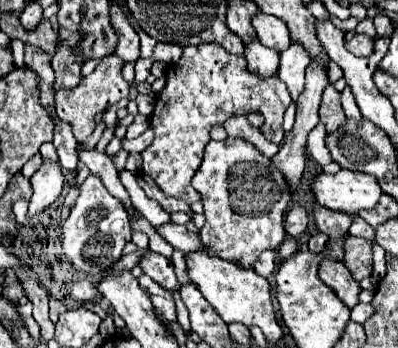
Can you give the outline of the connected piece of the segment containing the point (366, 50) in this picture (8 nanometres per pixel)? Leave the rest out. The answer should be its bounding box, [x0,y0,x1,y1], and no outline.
[347,35,373,57]

